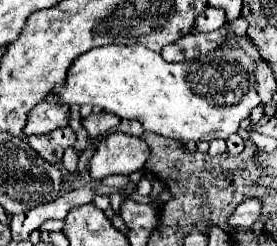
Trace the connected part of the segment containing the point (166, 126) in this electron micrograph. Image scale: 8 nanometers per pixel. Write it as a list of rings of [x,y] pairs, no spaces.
[[[234,44],[198,60],[172,64],[144,46],[100,46],[84,52],[68,70],[64,84],[52,92],[62,104],[92,104],[120,118],[138,120],[144,130],[180,142],[232,136],[240,122],[260,104],[252,60]]]

